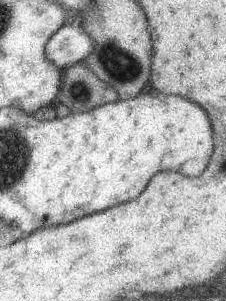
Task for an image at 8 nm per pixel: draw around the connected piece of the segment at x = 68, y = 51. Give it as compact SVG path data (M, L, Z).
M68 20L45 42L44 57L63 71L71 64L81 63L91 48L90 36Z

